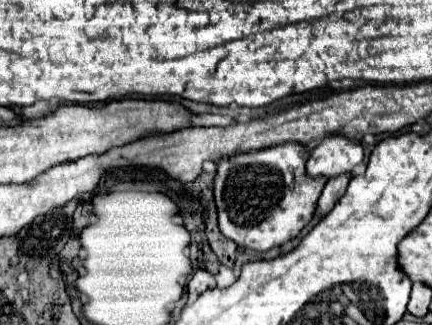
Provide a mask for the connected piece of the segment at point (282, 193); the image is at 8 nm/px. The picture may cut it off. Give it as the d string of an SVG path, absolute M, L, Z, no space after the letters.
M284 142L258 152L220 158L214 176L214 202L218 208L220 232L238 246L266 252L300 234L312 220L326 176L312 178L306 174L308 148L298 142Z

